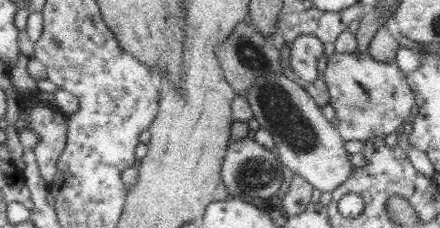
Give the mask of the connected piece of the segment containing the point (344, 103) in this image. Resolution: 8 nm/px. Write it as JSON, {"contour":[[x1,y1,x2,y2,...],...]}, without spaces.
{"contour":[[353,52,332,53,326,59,326,67,322,70,322,79,327,87,329,104,335,111,335,118,330,121,332,127,342,141,366,141,373,137,385,137,401,128,405,119,414,111,415,99,407,86,403,73,394,63,379,63,371,59,367,53]]}

